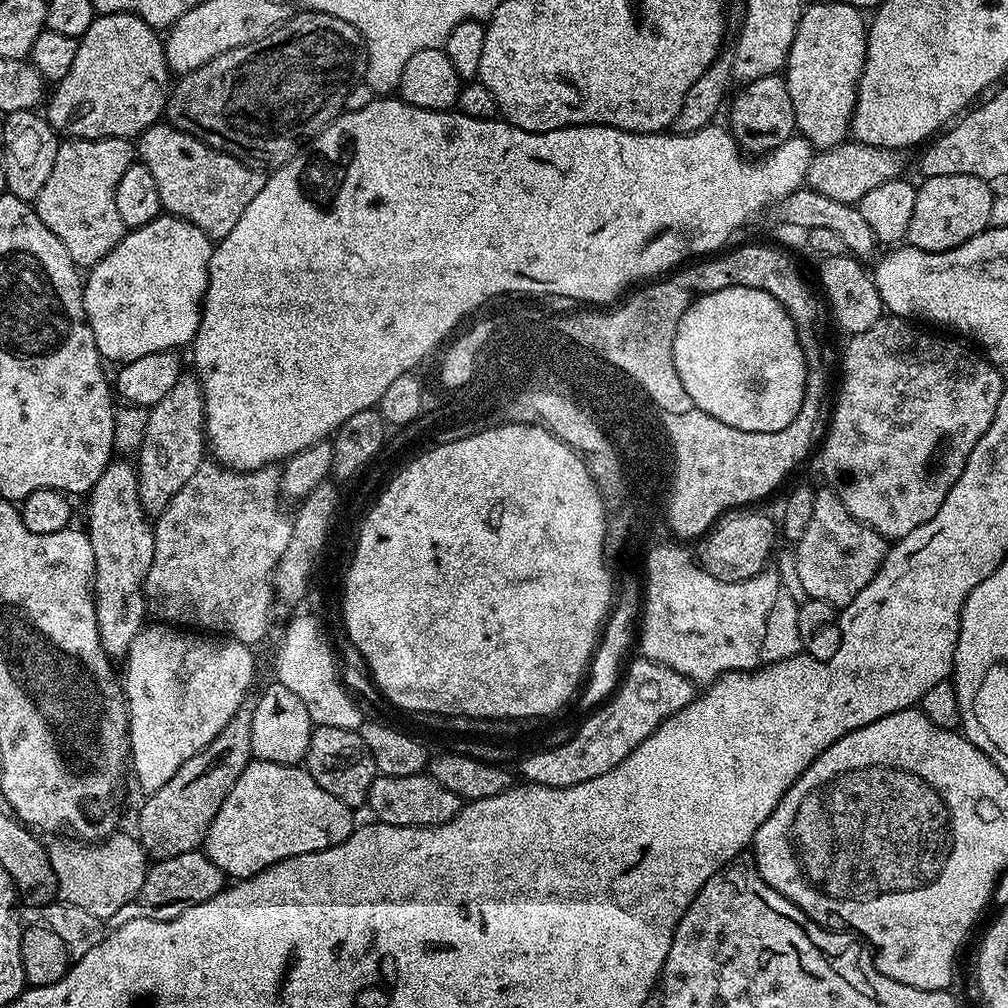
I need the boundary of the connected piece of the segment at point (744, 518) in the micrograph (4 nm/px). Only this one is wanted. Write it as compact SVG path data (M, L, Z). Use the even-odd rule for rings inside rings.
M738 507L724 513L712 525L703 539L704 549L698 552L700 562L708 564L706 570L722 582L742 582L754 578L754 574L769 567L768 559L772 556L772 547L778 540L778 528L764 512L755 512L755 507Z

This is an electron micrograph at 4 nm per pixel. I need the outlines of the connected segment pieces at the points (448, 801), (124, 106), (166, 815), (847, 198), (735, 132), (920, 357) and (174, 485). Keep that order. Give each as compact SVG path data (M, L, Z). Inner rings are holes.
M427 774L419 776L381 776L377 775L368 791L367 811L373 812L375 819L390 826L410 826L425 828L450 822L459 814L462 801L454 790L446 790L446 786L438 786L434 778Z
M106 12L90 22L90 30L79 37L78 55L66 78L55 81L46 100L46 119L61 137L74 140L101 140L111 136L136 138L165 115L170 91L170 73L164 40L157 29L133 12Z
M245 702L236 711L234 718L230 718L230 722L222 726L222 734L218 734L214 742L198 750L198 754L190 758L190 762L182 762L182 766L178 766L178 774L174 774L174 778L170 778L170 782L166 782L162 790L147 793L145 800L148 801L140 808L140 821L137 822L135 831L138 833L140 845L143 846L149 857L157 861L197 851L203 845L206 834L210 830L210 822L214 822L214 814L218 814L222 802L226 802L226 794L234 790L234 782L238 782L238 774L246 770L246 766L252 759L254 759L252 754L252 704Z
M845 142L833 148L817 151L813 155L808 167L806 184L818 194L834 198L834 202L846 202L856 206L866 193L874 190L874 186L901 179L905 175L904 167L908 164L908 156L907 151L899 148L879 148L859 142Z
M783 75L763 76L743 85L739 91L737 96L735 93L731 97L732 113L729 114L727 123L730 125L732 137L745 153L772 152L794 135L796 132L794 102L790 102L790 90Z
M885 314L878 322L874 322L874 326L870 326L870 330L857 332L849 339L852 341L845 346L844 357L841 360L839 357L838 360L838 391L835 393L828 426L822 437L824 445L820 448L820 472L824 475L823 483L831 488L833 494L842 502L842 506L846 506L848 513L858 522L867 524L878 535L892 542L910 534L910 530L922 526L922 522L930 522L930 518L938 514L938 506L942 506L946 494L950 494L950 486L958 482L966 466L966 458L970 458L970 450L974 450L974 446L978 446L978 438L982 438L982 434L990 430L990 422L994 422L994 414L998 410L998 402L1006 386L1005 377L1001 376L997 368L979 351L965 346L959 339L947 340L944 336L935 336L934 333L923 332L920 328L923 327L917 326L911 319Z
M180 375L178 382L174 382L174 386L170 389L170 394L166 394L166 398L162 398L162 402L158 402L147 413L145 436L138 449L140 461L135 461L134 467L136 477L140 482L140 501L144 511L152 518L159 516L162 510L166 510L170 498L174 498L174 494L178 494L178 490L182 490L182 486L186 486L186 482L190 482L194 470L198 470L198 466L205 463L206 460L204 391L200 385L199 375L191 375Z

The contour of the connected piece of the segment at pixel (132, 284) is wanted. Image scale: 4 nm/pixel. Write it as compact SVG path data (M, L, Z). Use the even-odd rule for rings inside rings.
M161 214L146 226L125 231L118 246L92 265L83 281L84 309L105 361L119 366L158 350L191 345L204 310L213 247L212 237L198 226Z

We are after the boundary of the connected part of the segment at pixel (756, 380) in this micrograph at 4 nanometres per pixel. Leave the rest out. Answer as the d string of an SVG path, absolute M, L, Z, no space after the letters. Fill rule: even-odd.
M730 286L726 289L714 290L712 293L697 295L693 303L689 306L681 321L678 322L677 332L674 334L673 342L674 367L681 379L682 386L685 387L685 394L693 409L699 410L706 415L713 415L718 422L726 423L728 426L736 427L744 431L774 431L782 430L794 422L794 414L804 401L804 391L806 390L806 362L804 361L804 346L798 338L794 322L790 314L778 302L778 298L772 297L766 290L751 289L750 286Z

